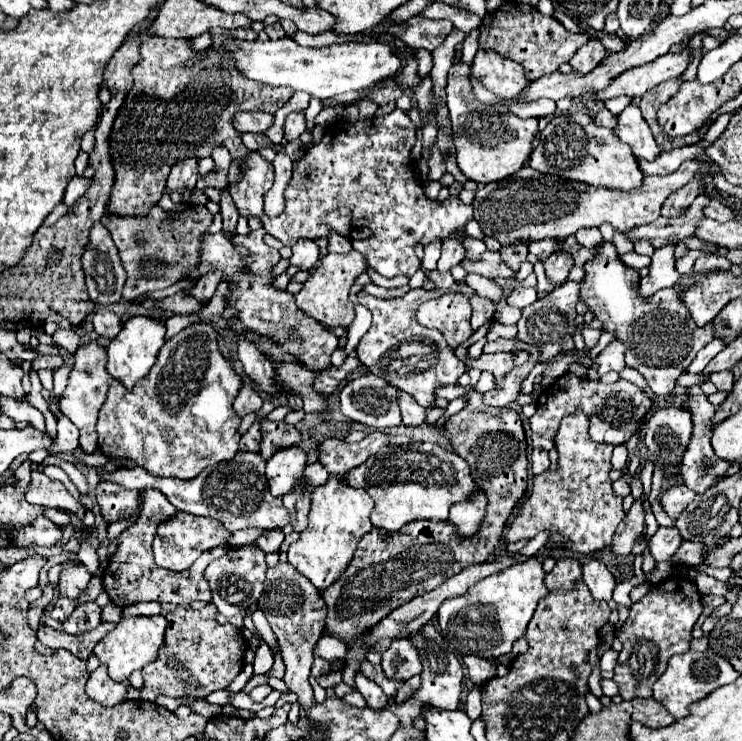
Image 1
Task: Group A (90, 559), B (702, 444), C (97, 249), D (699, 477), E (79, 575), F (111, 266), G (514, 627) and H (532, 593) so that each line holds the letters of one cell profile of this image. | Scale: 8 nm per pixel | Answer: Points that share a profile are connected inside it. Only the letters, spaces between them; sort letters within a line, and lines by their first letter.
A
B D
C F
E
G H

